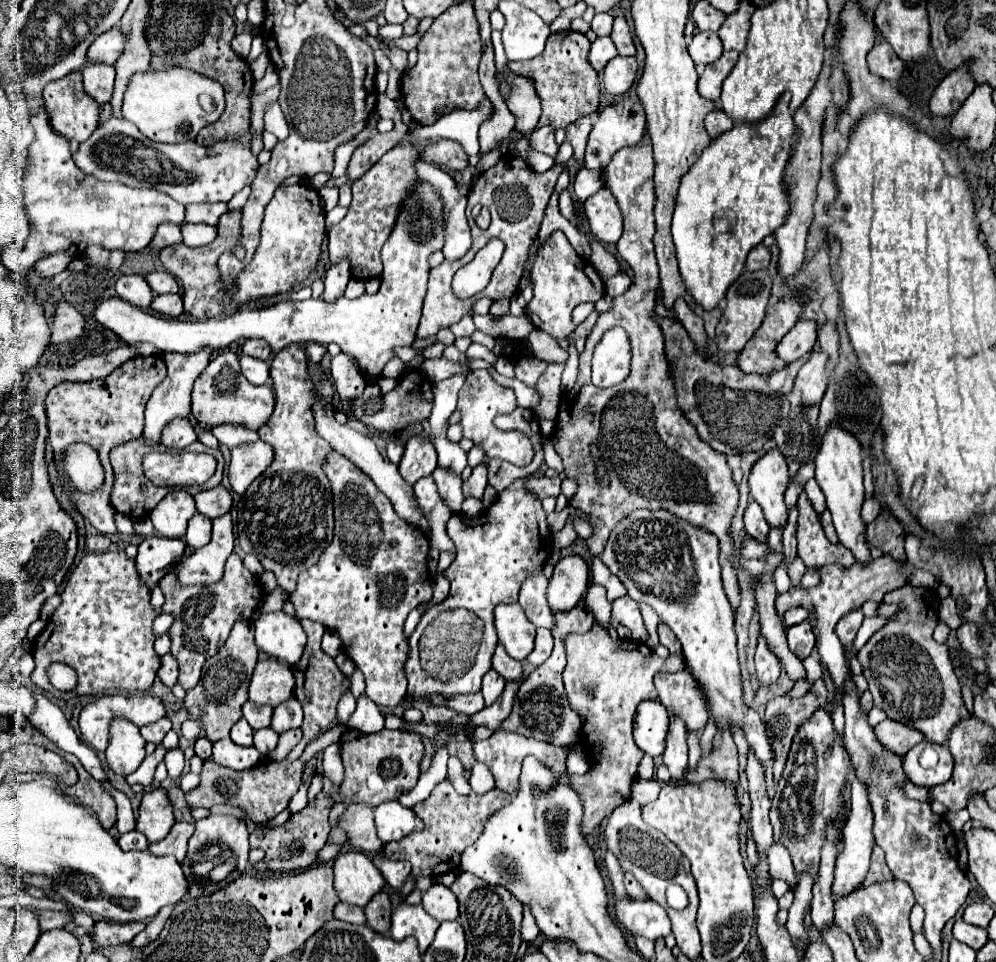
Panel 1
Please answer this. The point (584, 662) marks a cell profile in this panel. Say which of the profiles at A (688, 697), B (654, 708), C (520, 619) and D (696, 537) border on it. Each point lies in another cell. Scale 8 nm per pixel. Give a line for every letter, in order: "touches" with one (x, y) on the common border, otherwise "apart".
A: touches (665, 672)
B: touches (633, 721)
C: apart
D: touches (683, 659)

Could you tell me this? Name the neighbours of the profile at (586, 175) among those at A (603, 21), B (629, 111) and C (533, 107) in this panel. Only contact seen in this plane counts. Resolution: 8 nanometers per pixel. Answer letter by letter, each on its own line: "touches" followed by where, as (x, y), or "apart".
A: apart
B: touches (593, 169)
C: apart

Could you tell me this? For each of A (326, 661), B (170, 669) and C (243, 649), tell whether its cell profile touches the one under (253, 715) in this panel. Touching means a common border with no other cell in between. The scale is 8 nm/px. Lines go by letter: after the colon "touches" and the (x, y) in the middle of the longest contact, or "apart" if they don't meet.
A: apart
B: apart
C: touches (241, 708)

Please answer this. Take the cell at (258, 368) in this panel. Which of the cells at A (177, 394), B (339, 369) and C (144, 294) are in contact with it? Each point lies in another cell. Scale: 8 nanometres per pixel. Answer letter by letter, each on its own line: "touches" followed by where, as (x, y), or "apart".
A: apart
B: apart
C: apart

